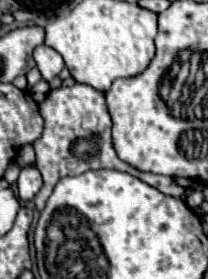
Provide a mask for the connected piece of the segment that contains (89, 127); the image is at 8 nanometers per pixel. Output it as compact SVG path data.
M75 83L73 87L59 87L55 91L49 91L45 101L39 105L39 113L43 117L43 133L35 141L35 153L37 153L37 169L43 175L43 187L35 195L35 205L41 211L43 205L47 203L47 197L51 195L51 189L55 183L65 177L65 175L81 175L91 169L117 169L135 175L137 179L145 181L147 185L159 189L165 195L171 197L185 197L185 187L177 185L173 177L167 175L157 175L157 173L145 173L129 163L121 161L115 153L113 147L113 137L111 137L111 115L107 111L105 95L95 91L89 85L79 85Z

